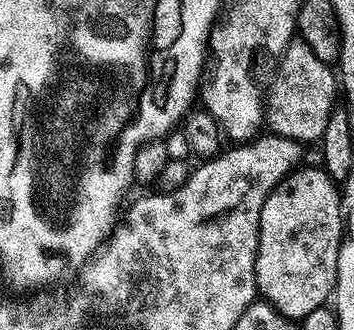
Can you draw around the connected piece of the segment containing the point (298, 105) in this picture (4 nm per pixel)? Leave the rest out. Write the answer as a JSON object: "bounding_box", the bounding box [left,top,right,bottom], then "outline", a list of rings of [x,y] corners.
{"bounding_box":[265,37,337,145],"outline":[[[296,37],[288,43],[287,47],[278,56],[279,64],[275,67],[275,76],[271,79],[271,84],[265,87],[265,123],[268,128],[274,134],[285,137],[286,139],[295,139],[299,143],[304,145],[310,145],[311,142],[322,140],[323,134],[325,133],[325,125],[329,125],[329,113],[335,110],[337,106],[337,100],[335,100],[335,91],[337,95],[337,75],[334,70],[328,64],[321,61],[321,57],[317,57],[317,53],[313,53],[313,49],[309,49],[309,45],[305,45],[302,39]]]}

